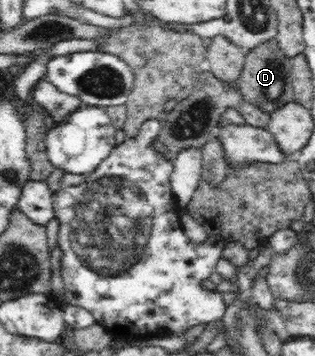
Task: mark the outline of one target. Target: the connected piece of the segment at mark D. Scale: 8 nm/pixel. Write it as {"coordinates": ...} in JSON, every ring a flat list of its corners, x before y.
{"coordinates":[[273,38,246,51,244,67,235,85,245,99,271,113,277,107,280,108,288,102,295,102,293,85,290,81,291,73,290,59,282,53,277,40]]}

